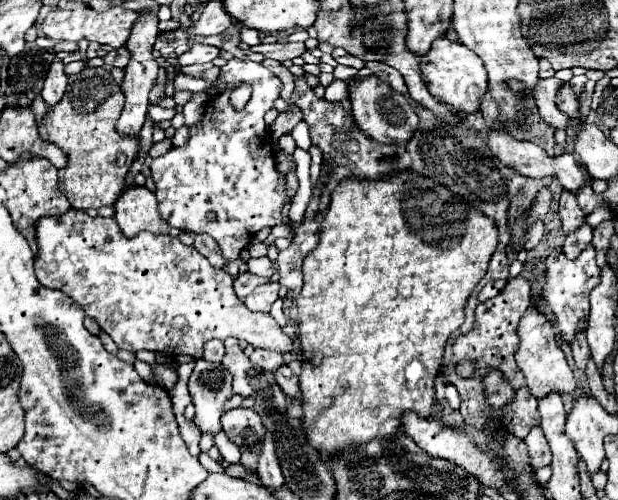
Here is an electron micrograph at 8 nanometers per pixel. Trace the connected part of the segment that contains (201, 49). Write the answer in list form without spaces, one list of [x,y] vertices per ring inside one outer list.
[[[193,42],[193,44],[189,44],[189,50],[179,56],[179,66],[187,66],[187,64],[207,64],[213,58],[217,58],[219,52],[221,50],[217,46],[203,44],[203,42]]]

